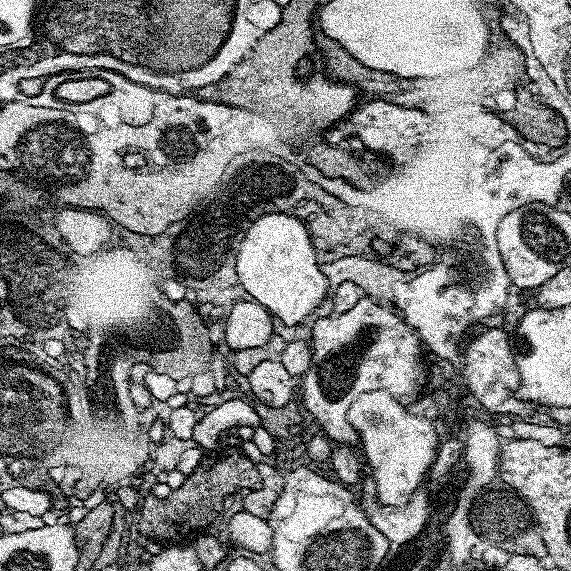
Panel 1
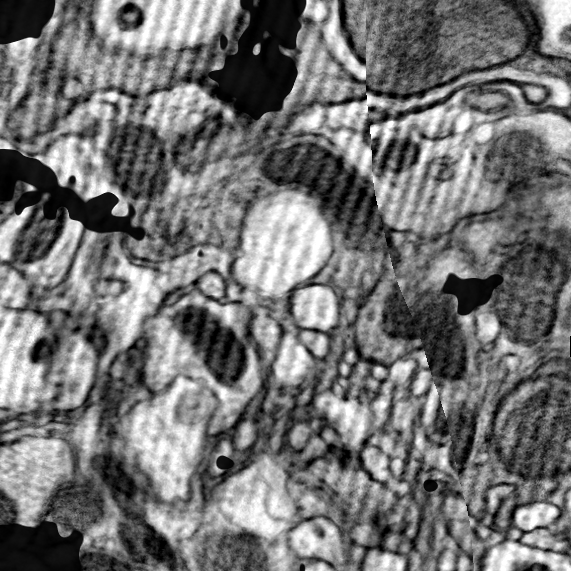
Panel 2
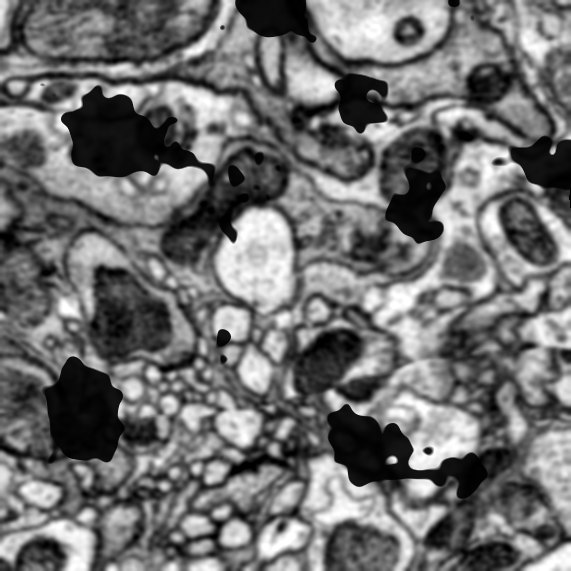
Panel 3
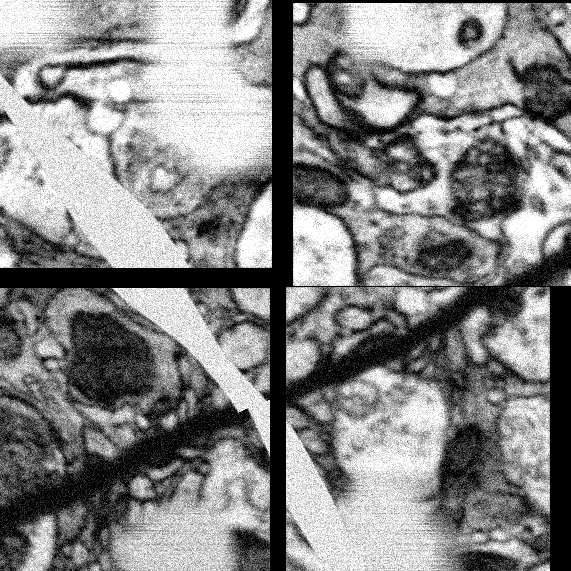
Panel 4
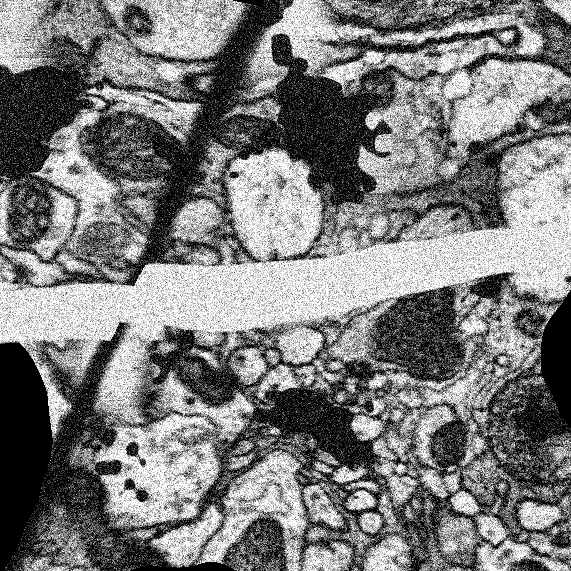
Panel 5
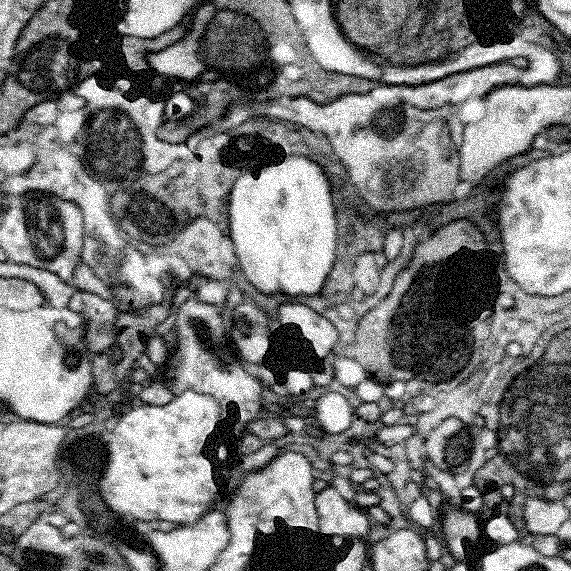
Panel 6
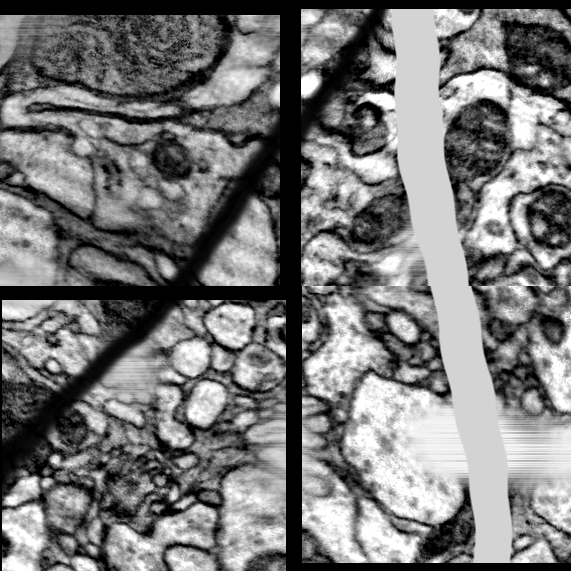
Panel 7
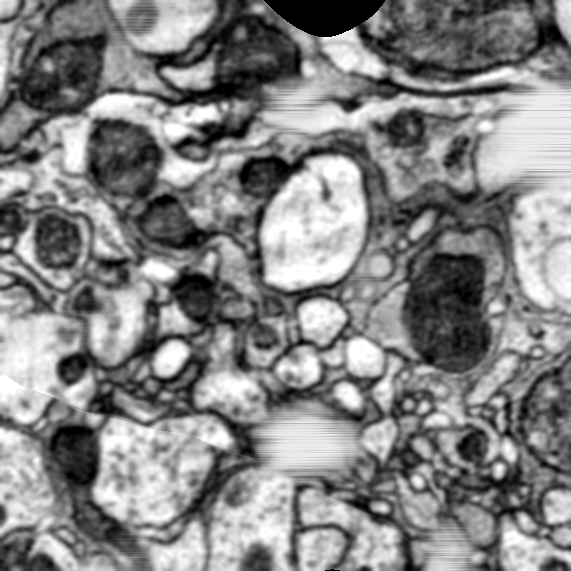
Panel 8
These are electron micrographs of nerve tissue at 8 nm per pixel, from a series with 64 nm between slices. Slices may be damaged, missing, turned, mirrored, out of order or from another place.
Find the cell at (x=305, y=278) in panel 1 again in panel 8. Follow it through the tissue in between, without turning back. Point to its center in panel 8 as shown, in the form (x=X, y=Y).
(x=310, y=233)

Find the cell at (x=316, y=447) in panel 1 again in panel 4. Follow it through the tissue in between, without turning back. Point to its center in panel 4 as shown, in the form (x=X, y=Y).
(x=296, y=418)

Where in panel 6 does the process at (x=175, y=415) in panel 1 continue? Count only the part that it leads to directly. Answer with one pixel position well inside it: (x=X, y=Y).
(x=388, y=419)

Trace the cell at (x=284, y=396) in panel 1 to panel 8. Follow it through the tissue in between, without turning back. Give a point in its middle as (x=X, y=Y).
(x=299, y=368)

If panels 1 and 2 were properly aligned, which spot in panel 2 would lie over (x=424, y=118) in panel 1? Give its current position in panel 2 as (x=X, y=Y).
(x=151, y=102)

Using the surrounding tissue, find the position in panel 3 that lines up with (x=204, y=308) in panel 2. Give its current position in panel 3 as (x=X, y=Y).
(x=326, y=333)

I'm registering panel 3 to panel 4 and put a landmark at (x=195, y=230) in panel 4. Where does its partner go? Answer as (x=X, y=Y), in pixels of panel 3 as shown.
(x=166, y=241)

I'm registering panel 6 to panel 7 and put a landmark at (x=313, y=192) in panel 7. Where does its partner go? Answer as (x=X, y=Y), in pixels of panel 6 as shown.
(x=207, y=171)

